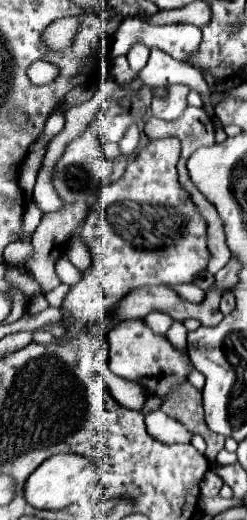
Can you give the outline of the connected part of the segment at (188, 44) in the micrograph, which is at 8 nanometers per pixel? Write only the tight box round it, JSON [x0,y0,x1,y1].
[112,18,200,60]

